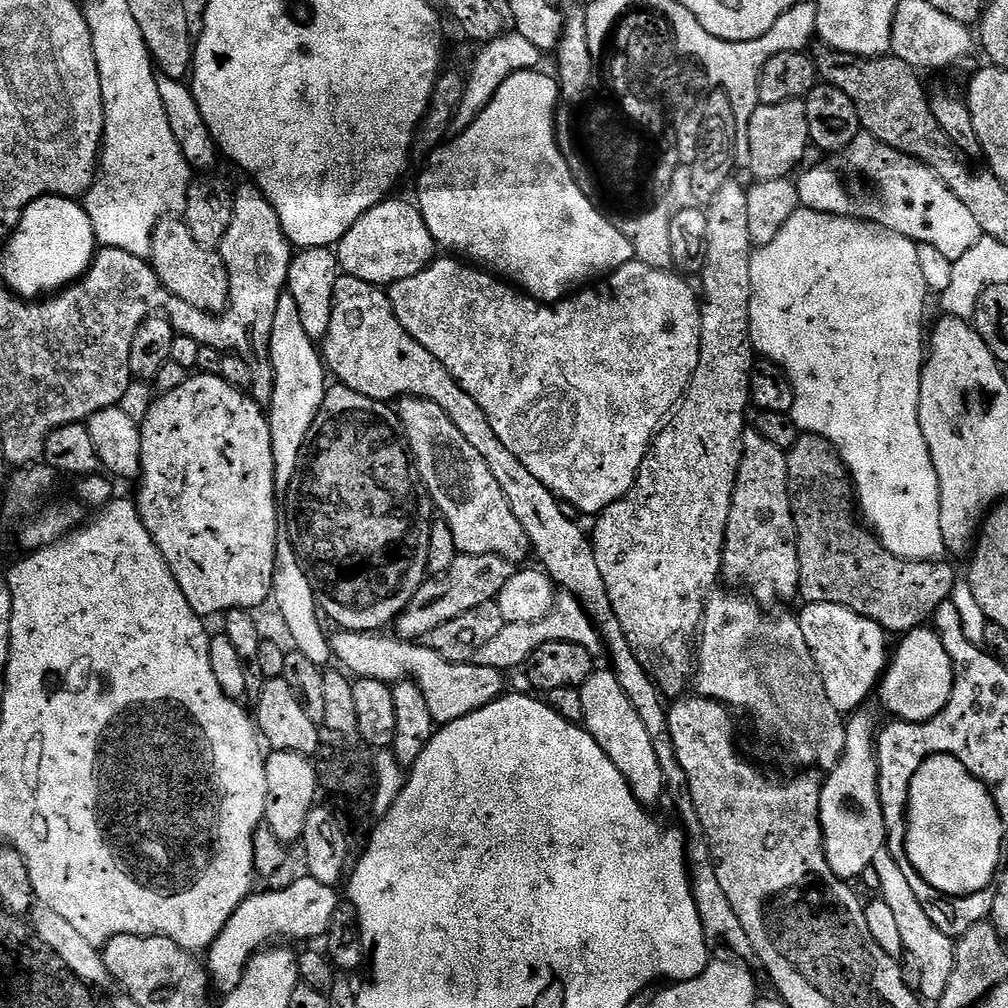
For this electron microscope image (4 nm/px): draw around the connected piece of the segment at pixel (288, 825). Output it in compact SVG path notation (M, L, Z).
M269 751L264 758L266 766L266 810L264 824L282 841L299 841L306 830L306 822L317 807L318 768L309 757L293 752Z

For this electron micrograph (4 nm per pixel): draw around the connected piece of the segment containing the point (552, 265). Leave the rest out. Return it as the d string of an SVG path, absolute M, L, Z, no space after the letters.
M544 70L510 74L510 78L506 78L506 82L502 82L502 86L498 86L498 94L494 94L490 106L486 106L486 110L482 110L478 119L470 127L463 129L459 133L460 137L453 144L445 143L427 157L428 165L425 166L424 173L420 176L420 185L417 186L416 197L414 197L430 234L441 249L449 248L452 251L449 253L455 254L473 265L483 266L487 271L511 282L519 291L540 301L541 304L555 304L556 301L565 299L573 290L579 289L597 278L607 277L622 265L632 263L634 259L634 244L631 235L627 231L619 232L614 226L615 223L600 213L594 200L592 202L591 198L587 196L588 192L575 182L571 173L573 165L564 157L558 146L556 110L561 107L562 97L559 83L551 75L549 76L544 73Z

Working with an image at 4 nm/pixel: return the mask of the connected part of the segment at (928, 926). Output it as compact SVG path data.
M885 847L877 851L870 870L878 878L880 884L879 897L893 911L893 917L897 921L905 953L917 959L918 966L921 969L922 979L919 983L919 995L923 1001L928 1002L930 1000L934 1004L945 993L950 974L953 973L955 943L951 937L938 930L930 918L927 917L921 903L918 902L918 898L914 895L914 890L908 885L906 877L904 877L902 870L899 869L897 862L898 860Z

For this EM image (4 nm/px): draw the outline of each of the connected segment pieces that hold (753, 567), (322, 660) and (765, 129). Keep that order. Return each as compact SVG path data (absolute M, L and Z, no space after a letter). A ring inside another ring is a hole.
M754 430L745 431L744 449L742 450L742 462L738 470L738 478L736 479L736 489L732 495L732 509L730 510L730 518L728 519L728 529L726 530L726 538L724 539L724 567L722 576L725 581L729 580L729 585L740 586L736 584L745 584L747 591L751 593L757 601L760 600L796 600L800 590L800 567L798 566L798 546L796 545L796 523L792 517L792 503L790 502L790 490L788 489L788 458L785 449L773 446L771 442L766 442L766 438L762 438L762 434L758 434Z
M284 530L276 533L276 565L272 579L271 599L274 604L276 600L276 608L284 619L284 628L292 639L291 647L322 666L331 665L328 663L333 663L334 660L332 645L329 635L324 634L324 628L320 625L321 617L318 615L316 595L310 586L310 578L306 578L306 570L294 554L294 546L290 542L287 531Z
M791 100L781 104L761 104L754 110L748 127L750 134L750 162L747 167L756 180L783 180L791 177L800 159L810 149L806 106L804 100Z

